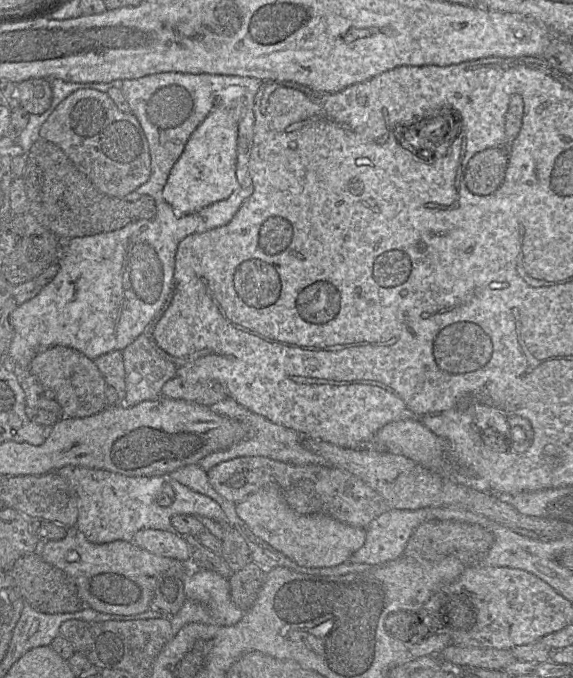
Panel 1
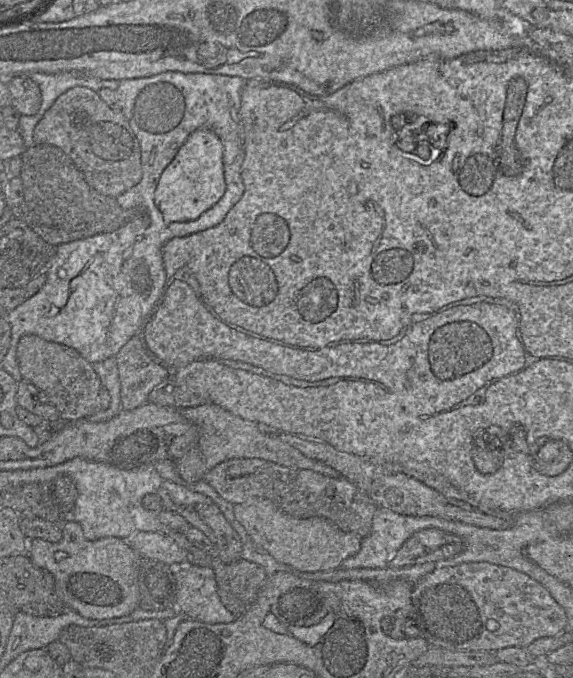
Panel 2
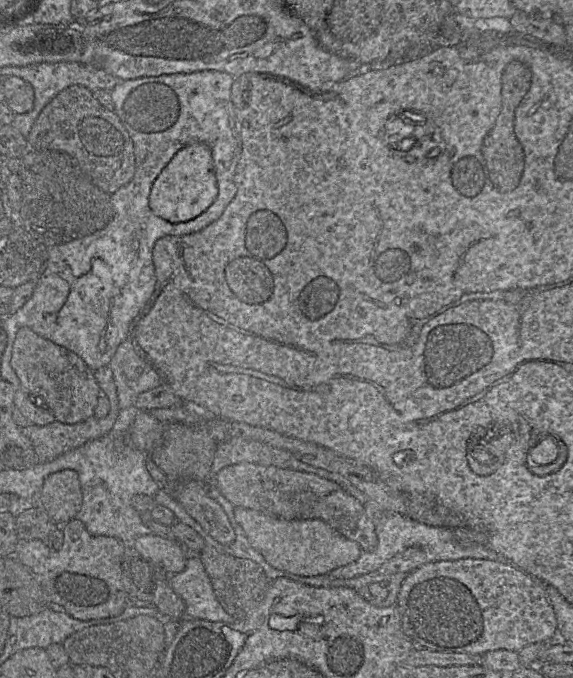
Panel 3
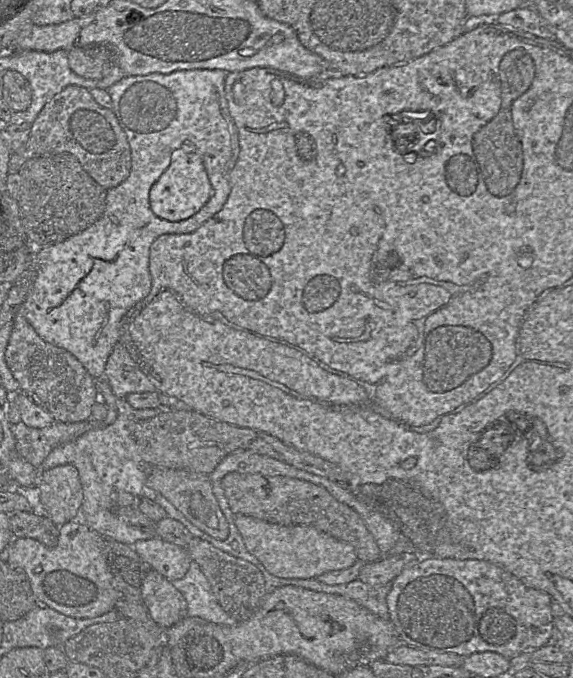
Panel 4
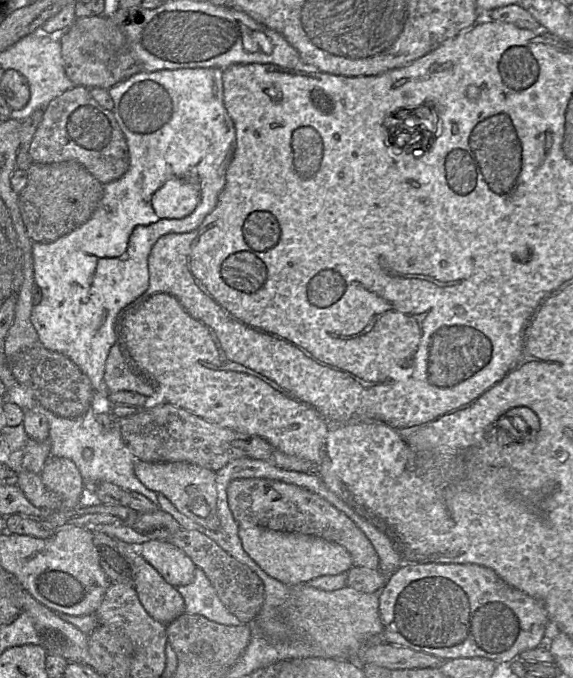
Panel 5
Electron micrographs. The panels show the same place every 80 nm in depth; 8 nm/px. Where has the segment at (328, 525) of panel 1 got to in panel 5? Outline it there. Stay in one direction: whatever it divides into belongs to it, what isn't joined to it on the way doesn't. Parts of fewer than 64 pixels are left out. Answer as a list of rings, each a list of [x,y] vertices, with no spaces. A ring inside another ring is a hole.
[[[241,527],[244,550],[269,576],[286,585],[307,583],[325,575],[348,572],[353,565],[350,553],[338,543],[301,533],[287,533],[262,527]]]

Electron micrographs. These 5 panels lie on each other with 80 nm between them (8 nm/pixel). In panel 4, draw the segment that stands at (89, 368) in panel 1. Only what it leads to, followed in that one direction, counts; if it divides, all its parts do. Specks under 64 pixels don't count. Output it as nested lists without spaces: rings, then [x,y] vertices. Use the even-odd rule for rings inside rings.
[[[18,312],[13,318],[13,329],[5,350],[5,361],[13,377],[20,385],[19,391],[24,393],[33,403],[50,413],[54,421],[77,423],[91,419],[92,407],[96,403],[97,395],[95,379],[70,352],[39,337],[26,318]]]

